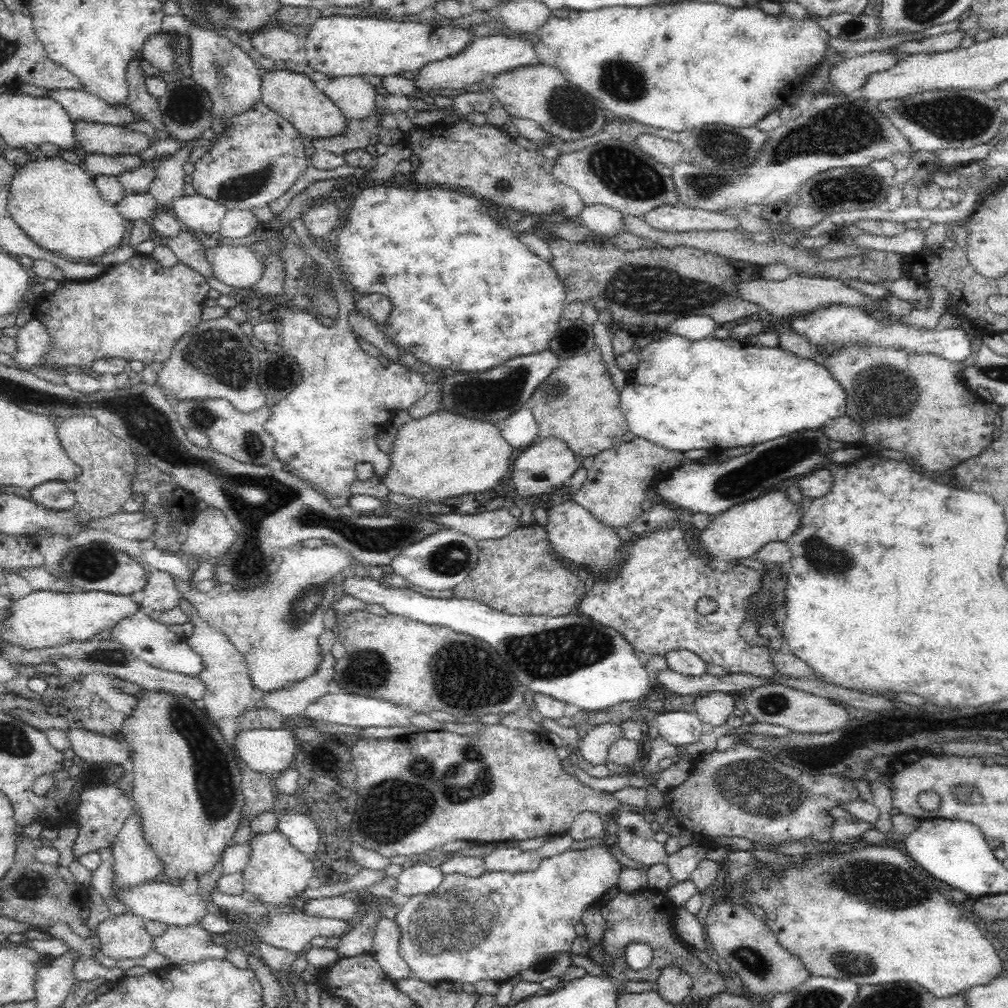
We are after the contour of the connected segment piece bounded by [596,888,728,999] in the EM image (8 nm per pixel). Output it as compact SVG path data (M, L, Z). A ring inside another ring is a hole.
M648 888L636 893L621 890L620 894L609 900L606 906L600 907L600 909L602 917L606 921L604 934L602 934L602 951L604 951L604 955L608 955L608 962L596 962L596 964L602 968L604 974L622 982L656 982L662 968L675 966L692 977L694 986L691 990L691 998L709 999L713 994L728 990L723 978L692 955L692 947L688 947L688 943L684 943L684 940L676 934L676 928L672 924L676 907L672 906L668 892L664 890L654 892ZM636 942L648 944L653 950L653 959L648 968L632 971L624 960L624 952L629 943Z

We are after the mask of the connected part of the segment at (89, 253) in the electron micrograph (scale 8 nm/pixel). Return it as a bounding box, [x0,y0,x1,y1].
[8,156,127,262]

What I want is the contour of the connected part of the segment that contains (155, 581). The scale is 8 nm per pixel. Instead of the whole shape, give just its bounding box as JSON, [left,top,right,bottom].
[140,572,179,612]

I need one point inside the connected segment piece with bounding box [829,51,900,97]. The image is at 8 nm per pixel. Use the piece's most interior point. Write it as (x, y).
(846, 76)

